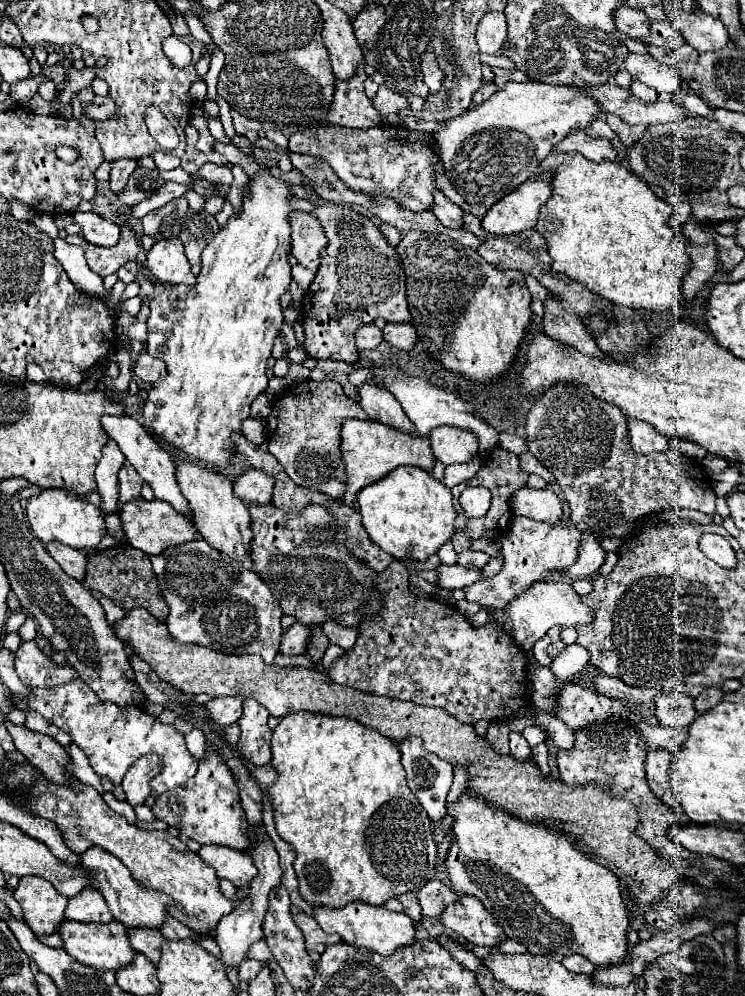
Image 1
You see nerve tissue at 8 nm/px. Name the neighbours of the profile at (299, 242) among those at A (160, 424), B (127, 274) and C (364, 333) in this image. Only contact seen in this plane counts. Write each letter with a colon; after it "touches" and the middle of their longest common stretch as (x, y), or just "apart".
A: touches (291, 231)
B: apart
C: apart

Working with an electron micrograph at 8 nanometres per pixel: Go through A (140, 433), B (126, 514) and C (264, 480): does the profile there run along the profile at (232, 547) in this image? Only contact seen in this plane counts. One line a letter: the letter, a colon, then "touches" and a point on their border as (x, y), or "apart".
A: touches (178, 486)
B: touches (195, 526)
C: touches (237, 495)

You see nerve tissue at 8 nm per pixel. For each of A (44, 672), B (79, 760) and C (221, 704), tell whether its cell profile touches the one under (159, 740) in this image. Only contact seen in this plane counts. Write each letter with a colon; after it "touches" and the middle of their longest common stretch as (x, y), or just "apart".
A: touches (54, 686)
B: touches (87, 758)
C: apart

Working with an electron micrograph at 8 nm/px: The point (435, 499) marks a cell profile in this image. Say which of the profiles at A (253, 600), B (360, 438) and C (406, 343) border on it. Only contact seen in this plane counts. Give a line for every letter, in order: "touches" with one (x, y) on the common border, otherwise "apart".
A: apart
B: touches (386, 475)
C: apart

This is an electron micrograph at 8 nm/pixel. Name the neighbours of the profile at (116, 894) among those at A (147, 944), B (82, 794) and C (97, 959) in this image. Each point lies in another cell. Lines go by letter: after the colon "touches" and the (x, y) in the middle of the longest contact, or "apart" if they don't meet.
A: touches (142, 926)
B: touches (131, 874)
C: touches (120, 922)

